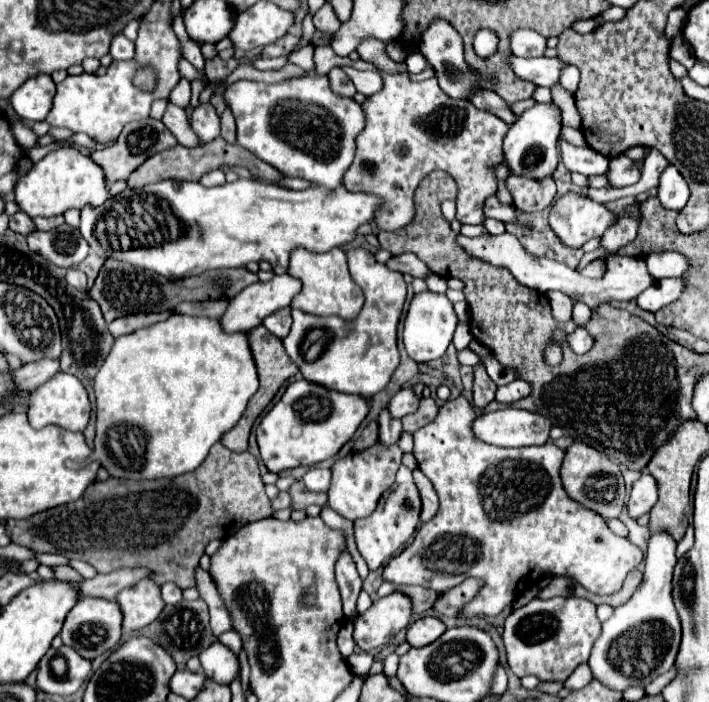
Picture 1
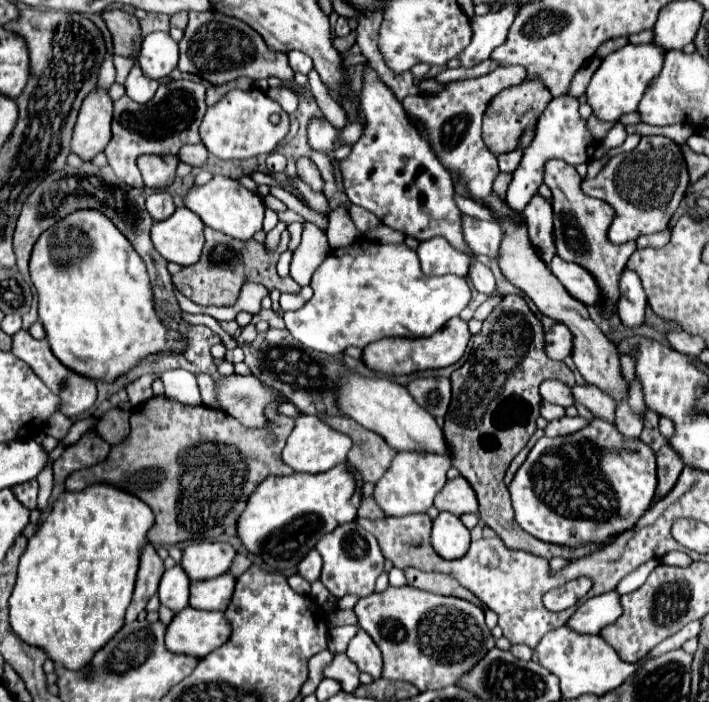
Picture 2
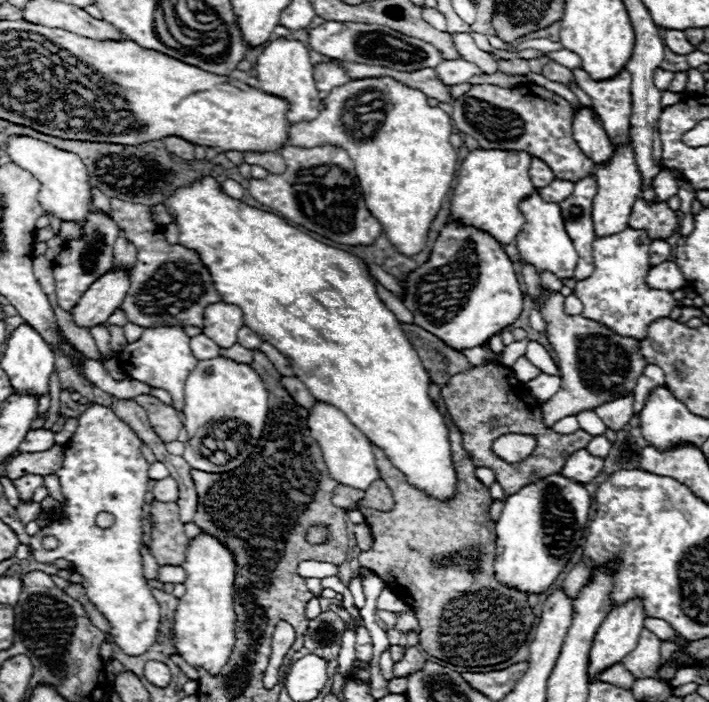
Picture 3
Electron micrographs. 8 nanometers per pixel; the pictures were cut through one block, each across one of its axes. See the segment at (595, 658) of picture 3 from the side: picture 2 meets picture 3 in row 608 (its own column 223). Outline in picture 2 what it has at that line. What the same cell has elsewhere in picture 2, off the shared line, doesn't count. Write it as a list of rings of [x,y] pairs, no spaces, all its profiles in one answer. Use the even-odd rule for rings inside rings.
[[[186,606],[168,624],[166,648],[170,652],[190,654],[204,658],[212,650],[220,648],[232,634],[232,626],[224,612],[196,610]]]

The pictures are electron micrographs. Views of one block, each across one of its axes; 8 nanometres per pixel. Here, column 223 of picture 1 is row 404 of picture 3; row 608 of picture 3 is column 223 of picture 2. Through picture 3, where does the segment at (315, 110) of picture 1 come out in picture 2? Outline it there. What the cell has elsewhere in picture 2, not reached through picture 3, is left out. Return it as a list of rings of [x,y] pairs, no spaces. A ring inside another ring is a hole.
[[[232,90],[228,92],[216,106],[210,106],[206,110],[206,116],[200,124],[200,138],[206,150],[222,160],[244,160],[244,158],[254,158],[258,154],[270,154],[278,142],[288,134],[288,114],[274,102],[270,100],[264,92],[260,90]],[[280,114],[282,124],[270,124],[270,116]]]

